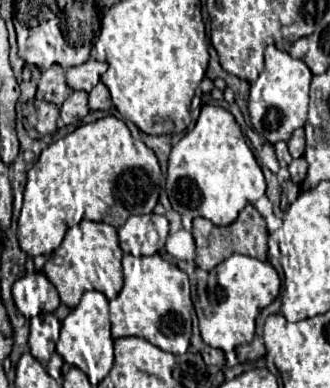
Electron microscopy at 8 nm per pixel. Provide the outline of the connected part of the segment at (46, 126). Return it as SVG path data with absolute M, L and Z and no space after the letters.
M35 101L37 107L37 131L39 135L51 135L57 129L57 119L59 119L59 109L49 103L49 101Z

